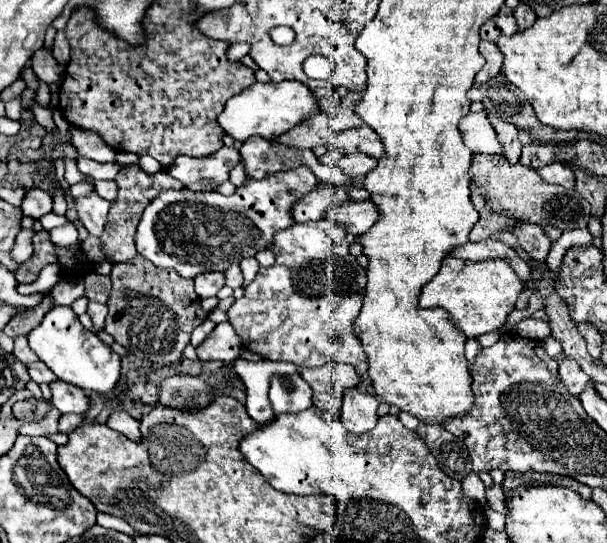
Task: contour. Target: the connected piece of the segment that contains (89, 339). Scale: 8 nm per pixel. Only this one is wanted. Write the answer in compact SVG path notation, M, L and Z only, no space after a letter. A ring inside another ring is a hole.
M52 307L44 321L32 329L28 335L32 351L52 369L62 381L68 381L84 391L96 391L96 393L108 393L116 387L120 379L120 355L116 355L106 343L98 339L92 331L84 329L78 317L70 307ZM94 347L94 355L90 349Z

